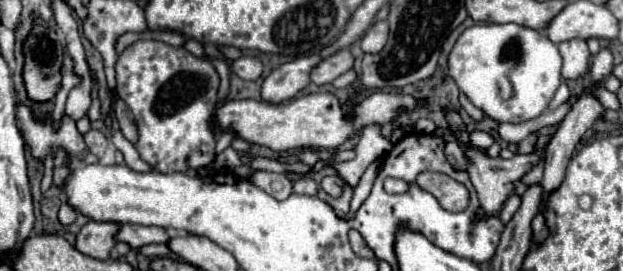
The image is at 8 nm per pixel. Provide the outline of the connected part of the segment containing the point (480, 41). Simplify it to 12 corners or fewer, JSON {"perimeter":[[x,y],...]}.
{"perimeter":[[466,29],[448,71],[498,123],[538,117],[562,81],[544,33]]}

